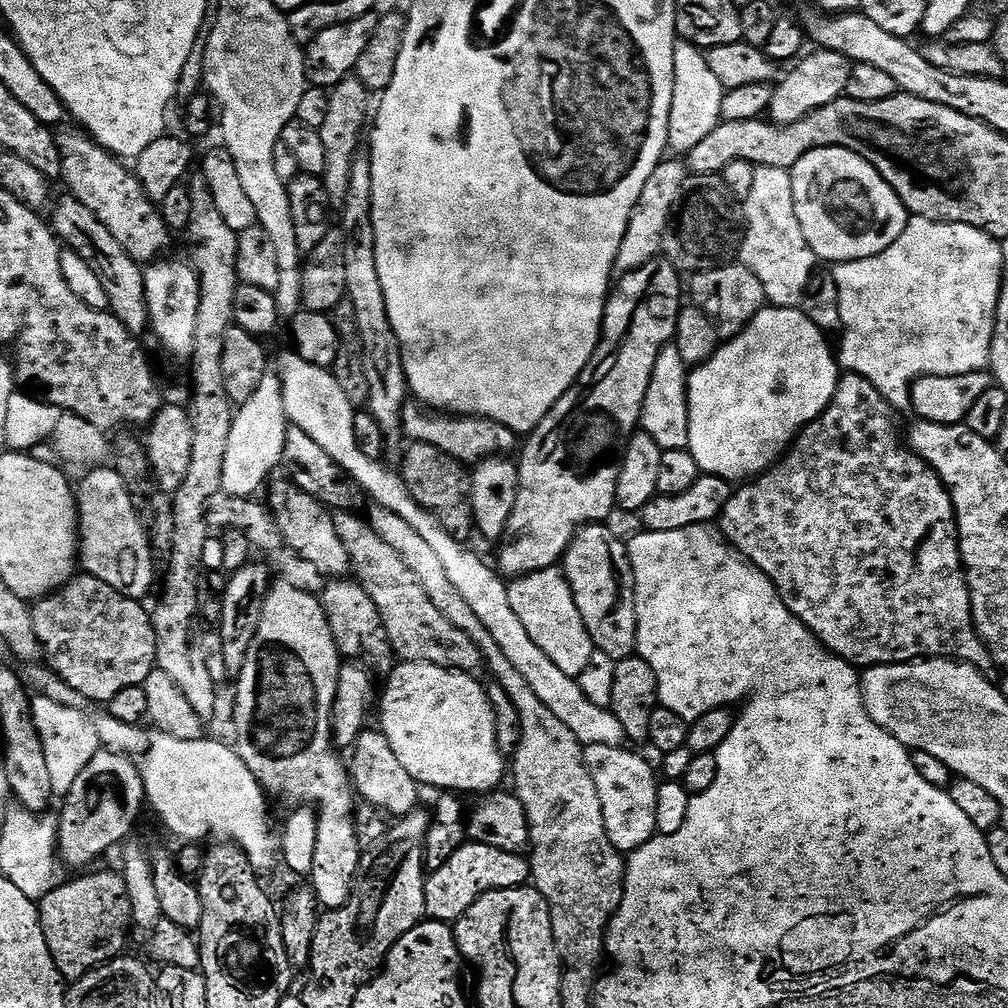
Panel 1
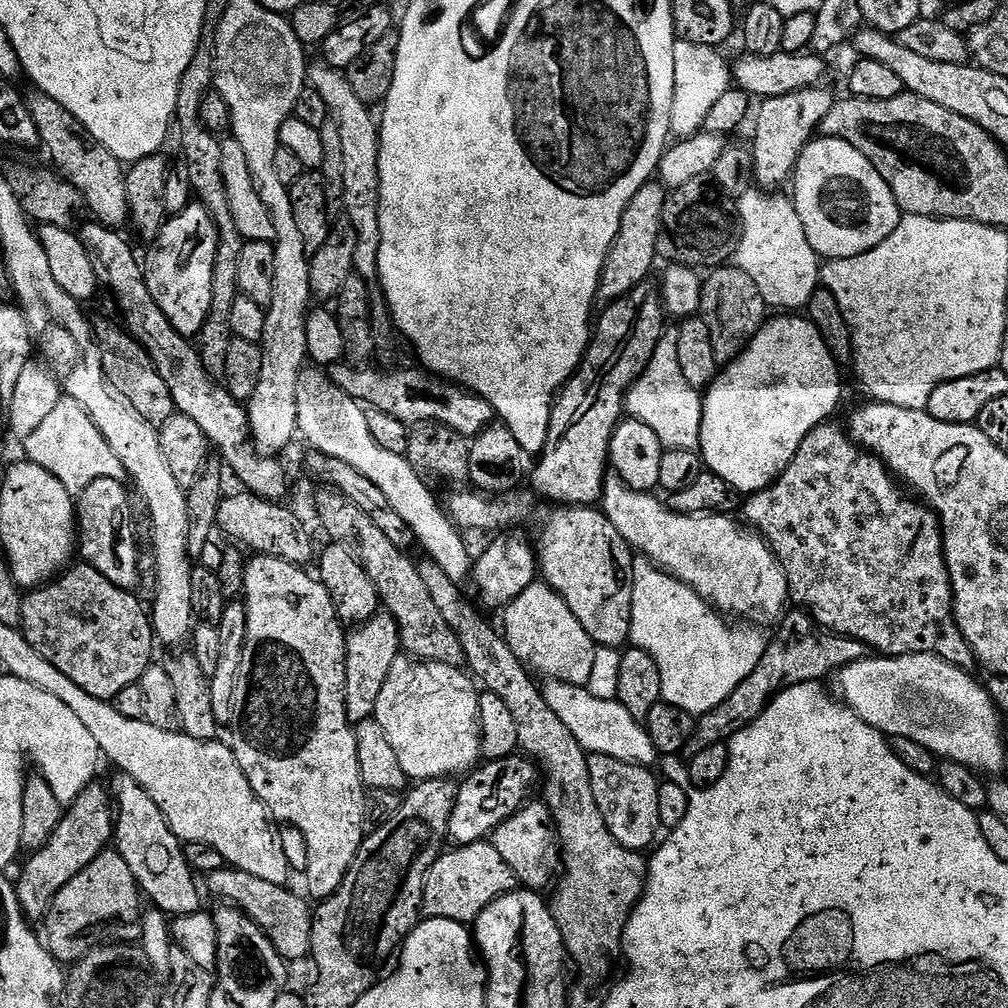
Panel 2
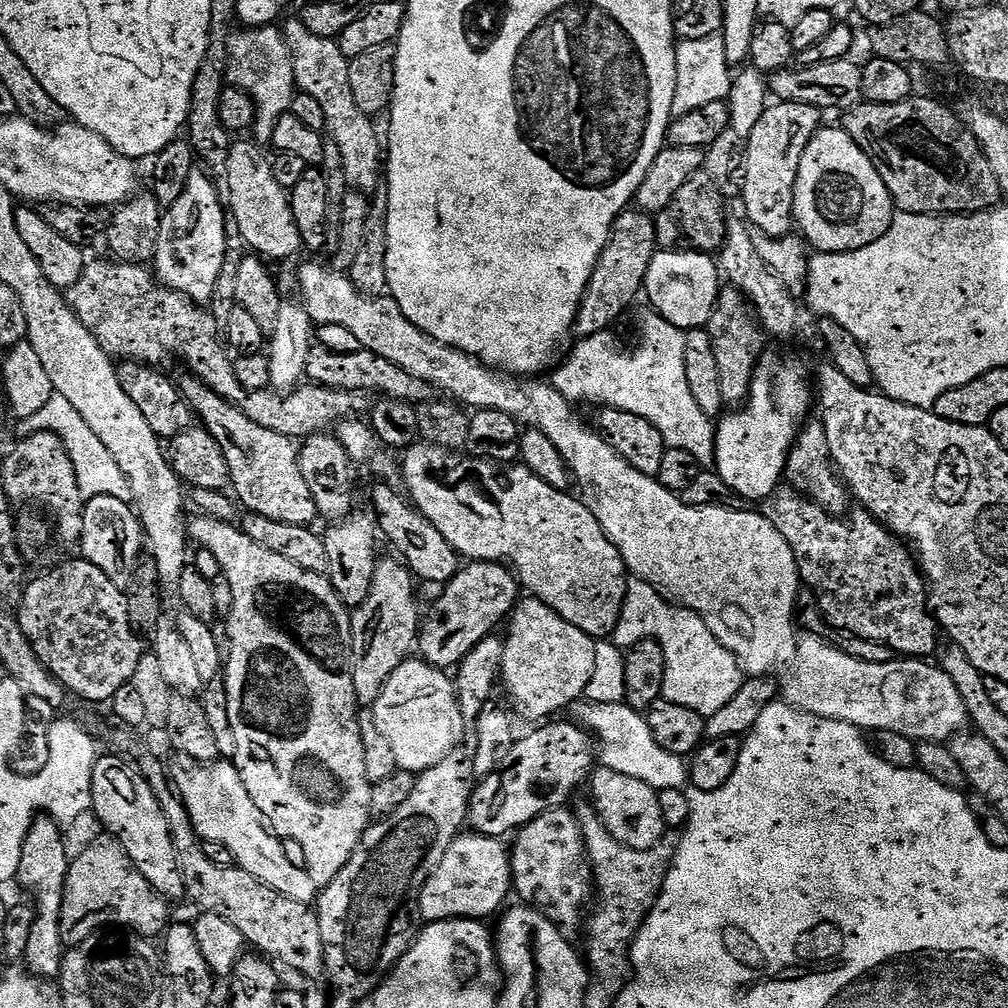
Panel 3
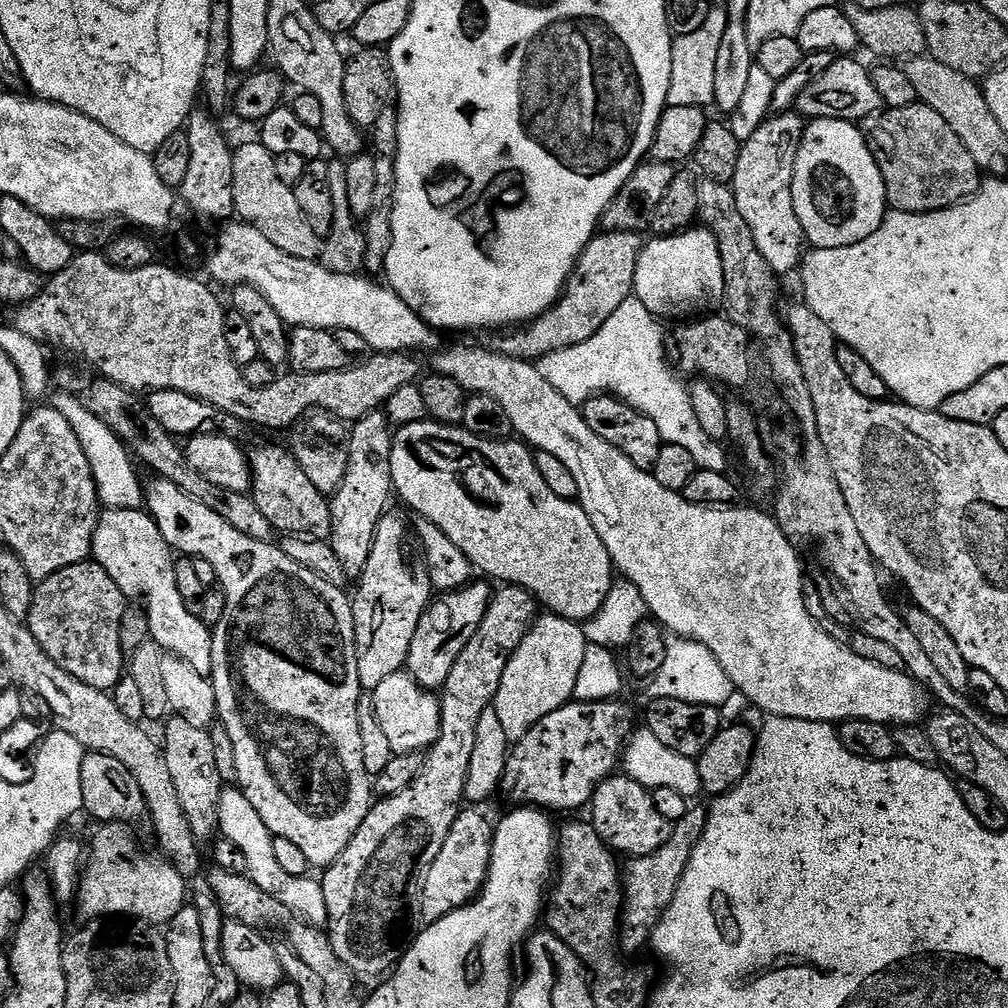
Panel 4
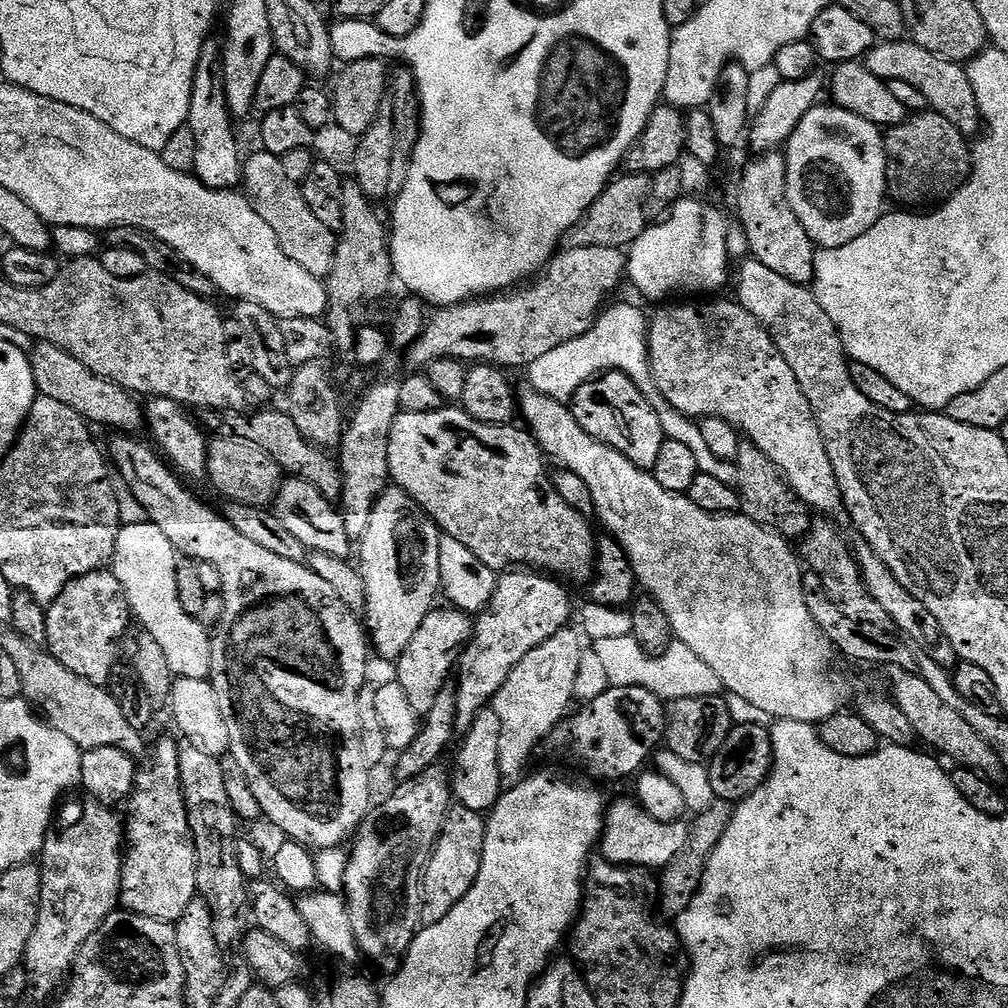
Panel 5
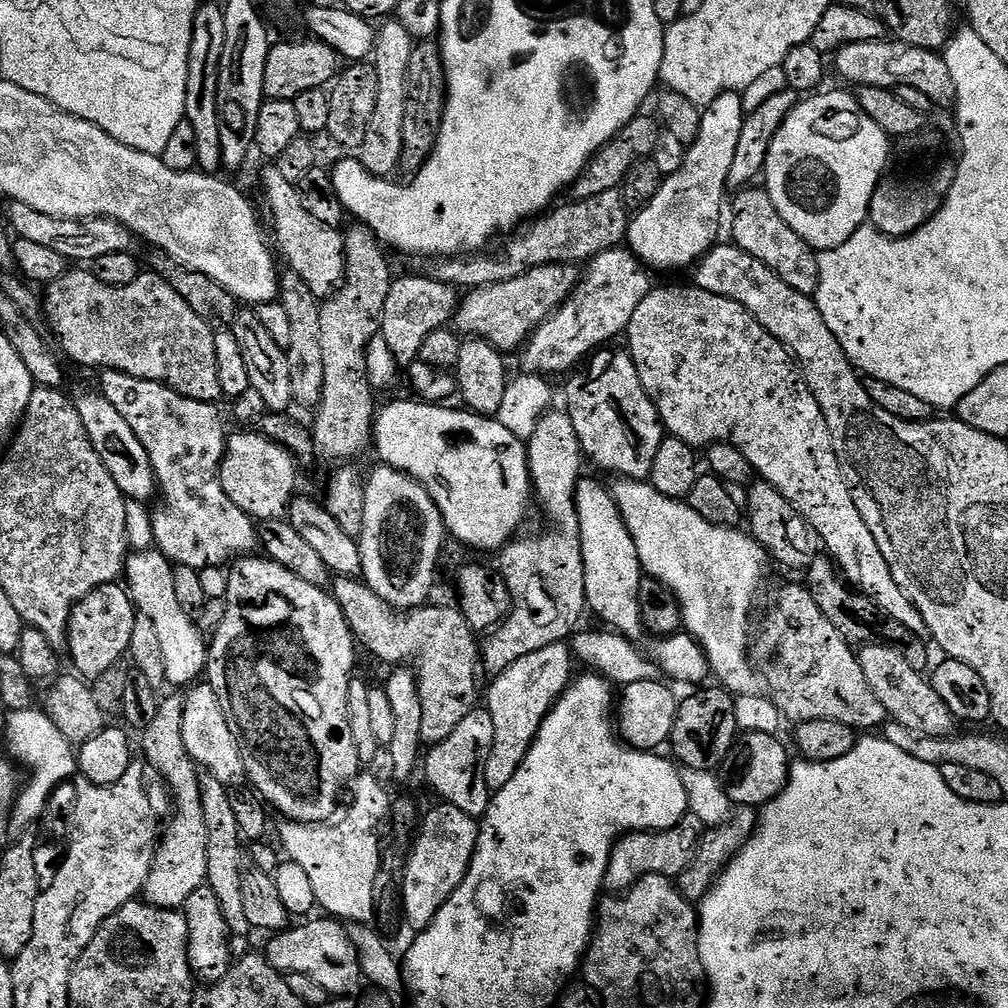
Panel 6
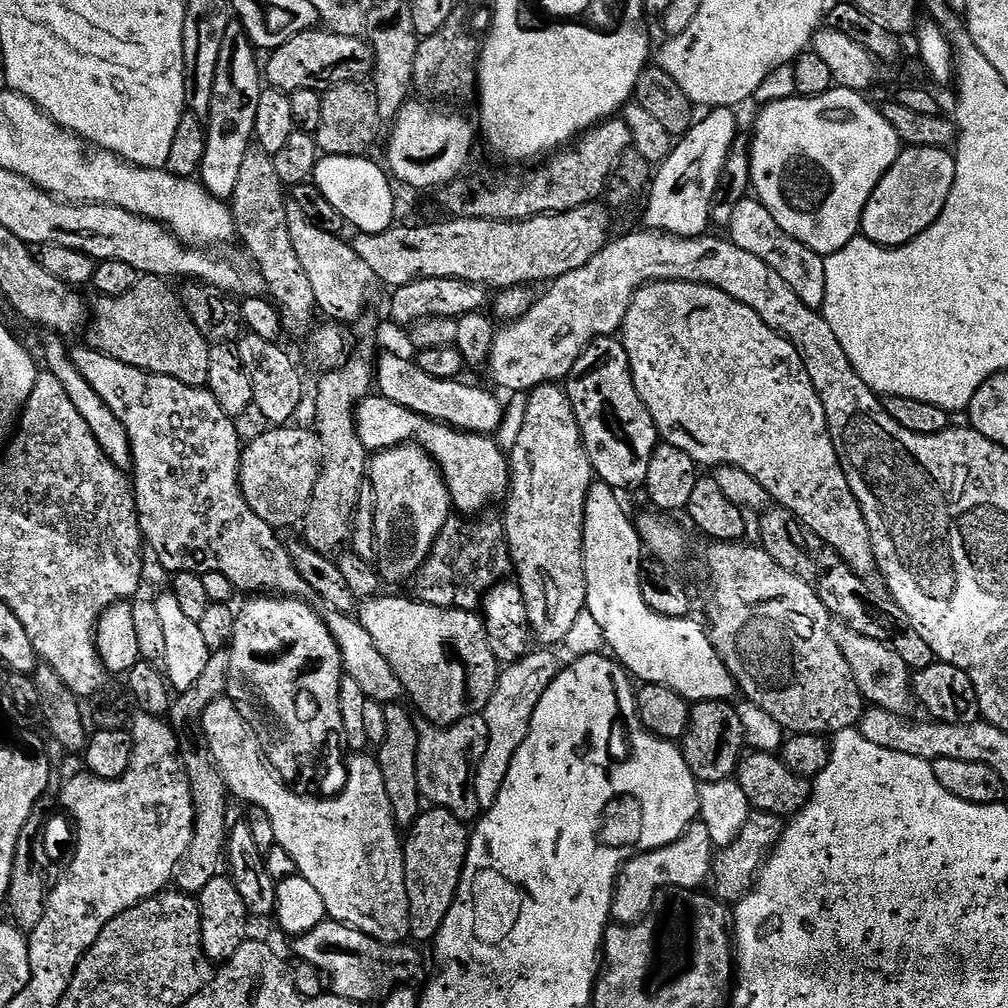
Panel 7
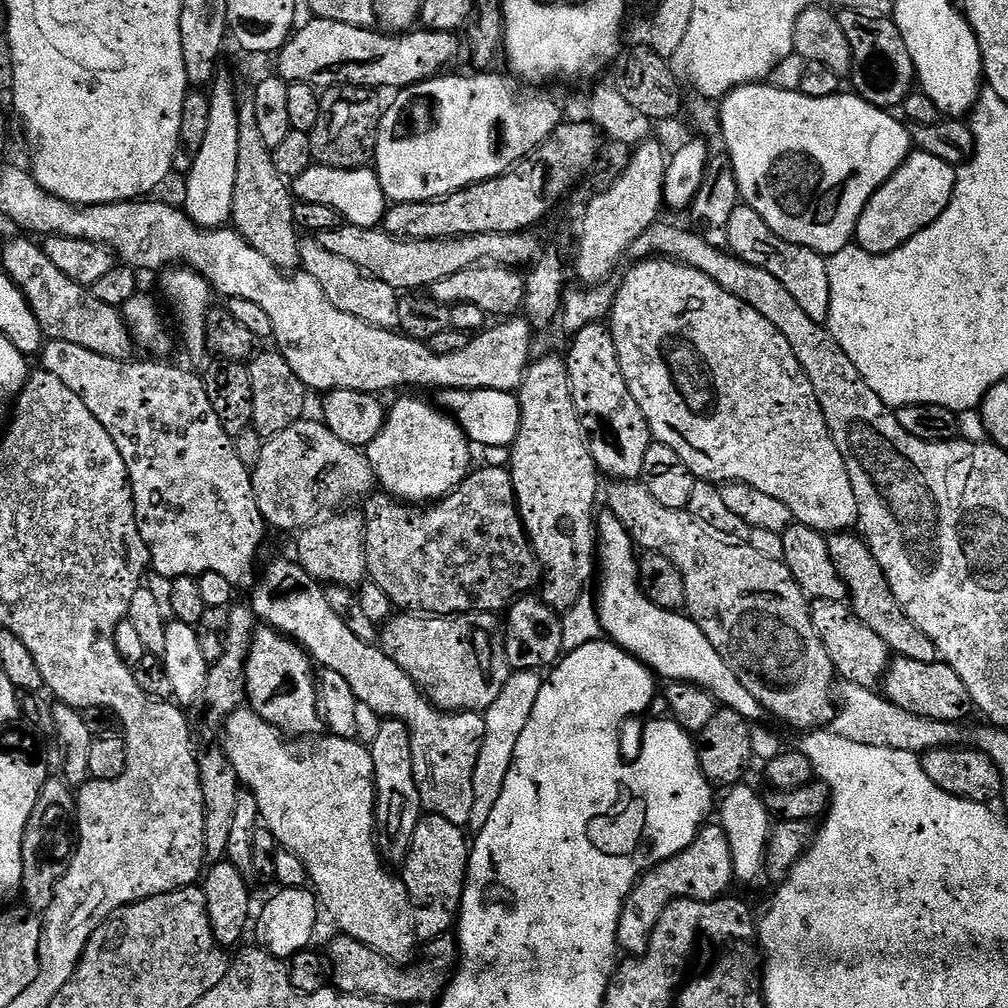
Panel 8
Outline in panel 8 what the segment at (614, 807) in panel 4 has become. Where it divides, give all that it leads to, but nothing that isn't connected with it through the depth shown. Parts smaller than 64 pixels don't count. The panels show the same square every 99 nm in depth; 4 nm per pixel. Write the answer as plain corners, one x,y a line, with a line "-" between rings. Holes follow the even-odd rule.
719,822
705,823
686,850
651,868
636,881
620,915
617,945
623,951
625,948
628,954
642,954
648,949
652,931
658,926
666,906
670,906
673,900
718,900
731,884
734,884
734,873
730,838
726,838
726,830

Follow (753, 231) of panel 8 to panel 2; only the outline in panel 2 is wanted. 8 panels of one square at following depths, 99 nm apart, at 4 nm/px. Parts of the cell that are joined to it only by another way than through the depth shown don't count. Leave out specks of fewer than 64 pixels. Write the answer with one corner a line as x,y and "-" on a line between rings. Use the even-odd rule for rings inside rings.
825,86
798,90
794,94
782,94
761,103
756,116
756,144
751,145
756,163
755,183
765,190
776,190
779,184
787,185
793,179
800,151
817,135
822,118
830,114
837,97

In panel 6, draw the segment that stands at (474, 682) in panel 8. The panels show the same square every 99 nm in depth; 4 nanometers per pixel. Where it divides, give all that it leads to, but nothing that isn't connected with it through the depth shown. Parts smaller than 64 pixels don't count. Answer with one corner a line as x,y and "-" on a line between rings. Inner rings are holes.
336,576
330,591
363,651
373,652
387,666
404,666
412,662
408,660
416,660
416,689
422,698
422,745
450,738
458,730
458,722
476,711
476,699
482,696
482,648
459,607
394,610
363,579
354,576

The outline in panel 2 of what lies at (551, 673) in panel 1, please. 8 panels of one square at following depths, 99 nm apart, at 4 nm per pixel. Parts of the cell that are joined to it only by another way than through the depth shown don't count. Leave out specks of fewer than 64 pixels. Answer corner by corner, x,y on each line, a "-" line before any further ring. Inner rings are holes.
305,370
300,374
298,382
298,422
296,427
301,437
312,443
311,447
317,452
326,454
330,458
339,458
341,462
347,462
354,466
382,494
394,511
410,526
410,530
416,535
419,547
424,547
427,559
433,560
450,578
457,582
469,579
474,567
473,553
468,553
464,545
461,529
452,522
452,517
436,501
436,496
427,488
425,477
420,476
414,470
407,456
390,454
390,450
382,450
378,442
370,434
370,425
366,422
366,411
360,401
350,398
332,381
331,375
324,370
-
544,680
542,691
546,698
546,706
558,714
558,718
578,738
578,742
589,754
606,754
610,758
618,758
622,762
631,764
655,765
658,753
654,742
650,742
647,727
641,721
635,720
622,706
620,701
603,701
591,694
586,686
567,684
561,680

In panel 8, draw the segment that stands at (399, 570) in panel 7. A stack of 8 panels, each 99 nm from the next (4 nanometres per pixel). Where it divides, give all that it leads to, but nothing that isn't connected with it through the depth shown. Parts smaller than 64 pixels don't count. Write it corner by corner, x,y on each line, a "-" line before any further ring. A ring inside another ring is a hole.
415,395
405,396
405,400
387,409
382,430
369,442
366,455
383,491
397,501
424,506
443,500
463,484
473,467
474,448
447,412
435,403
415,400

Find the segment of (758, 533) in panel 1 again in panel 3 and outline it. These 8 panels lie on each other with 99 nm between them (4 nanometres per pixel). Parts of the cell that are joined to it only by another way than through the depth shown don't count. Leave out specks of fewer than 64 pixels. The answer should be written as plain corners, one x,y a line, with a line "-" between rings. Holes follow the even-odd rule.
791,486
775,488
762,501
762,515
774,530
778,530
778,534
786,538
790,550
794,550
796,571
803,587
816,595
816,603
833,629
849,632
858,638
877,640
904,658
932,658
937,655
942,632
928,603
928,585
923,571
909,545
891,528
865,510
856,510
852,521
847,524
842,520
844,518
837,518

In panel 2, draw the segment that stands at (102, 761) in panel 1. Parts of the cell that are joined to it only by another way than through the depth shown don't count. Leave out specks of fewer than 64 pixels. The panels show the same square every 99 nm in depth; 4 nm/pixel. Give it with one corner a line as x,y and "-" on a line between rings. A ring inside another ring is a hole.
93,782
78,794
78,798
67,805
62,822
58,822
58,830
50,838
45,848
37,848
31,853
32,856
24,864
20,877
15,877
14,887
16,897
20,903
20,911
32,922
43,921
47,916
58,890
70,882
98,854
102,854
114,840
114,801
109,789

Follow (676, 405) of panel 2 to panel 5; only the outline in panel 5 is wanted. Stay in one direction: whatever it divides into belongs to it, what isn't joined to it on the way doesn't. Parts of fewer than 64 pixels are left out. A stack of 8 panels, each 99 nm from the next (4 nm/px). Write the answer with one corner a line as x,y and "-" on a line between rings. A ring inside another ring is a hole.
614,304
597,317
591,330
586,334
563,343
557,349
550,350
545,357
529,364
526,369
526,375
530,380
529,387
556,401
569,403
581,386
602,373
606,371
624,373
651,402
652,409
658,414
665,439
685,444
693,451
694,458
697,458
700,472
713,475
718,482
736,489
739,473
735,461
714,457
702,437
699,423
674,410
657,390
653,381
652,367
649,366
647,315
644,316
641,310
632,304

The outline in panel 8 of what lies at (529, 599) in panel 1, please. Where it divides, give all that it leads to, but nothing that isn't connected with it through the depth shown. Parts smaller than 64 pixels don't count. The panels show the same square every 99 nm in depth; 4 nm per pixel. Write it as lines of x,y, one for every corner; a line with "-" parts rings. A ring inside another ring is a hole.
513,671
506,686
502,686
502,694
498,694
488,711
483,713
486,734
482,750
478,754
478,766
474,766
474,814
470,814
470,822
467,825
473,833
480,832
482,826
486,826
490,814
494,811
494,805
498,802
498,794
502,794
506,786
506,774
510,774
518,738
522,738
526,722
530,722
534,702
538,702
538,690
542,690
544,681
545,677
540,672

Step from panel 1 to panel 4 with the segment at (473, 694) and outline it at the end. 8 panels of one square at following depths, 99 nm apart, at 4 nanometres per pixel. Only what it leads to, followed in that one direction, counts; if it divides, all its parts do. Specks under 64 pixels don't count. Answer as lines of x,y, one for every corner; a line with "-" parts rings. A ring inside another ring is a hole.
401,670
390,674
370,695
378,726
382,726
393,753
420,754
432,747
440,733
440,701
429,689
422,688
407,671

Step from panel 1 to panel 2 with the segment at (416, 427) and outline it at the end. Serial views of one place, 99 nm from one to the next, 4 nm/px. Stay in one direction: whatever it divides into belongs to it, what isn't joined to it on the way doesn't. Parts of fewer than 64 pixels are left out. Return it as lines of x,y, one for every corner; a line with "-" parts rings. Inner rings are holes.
352,362
331,365
332,381
350,398
360,401
368,408
383,410
398,418
398,422
415,426
418,424
441,424
466,438
481,436
498,417
494,406
476,392
455,382
449,382
427,370
404,368
401,372
383,372
372,366
357,366

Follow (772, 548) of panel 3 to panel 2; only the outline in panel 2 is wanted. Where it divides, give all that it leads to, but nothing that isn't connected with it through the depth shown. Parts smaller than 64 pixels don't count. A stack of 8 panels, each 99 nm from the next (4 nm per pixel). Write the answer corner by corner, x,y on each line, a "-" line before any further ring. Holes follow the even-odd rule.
608,478
604,481
604,495
602,497
602,511
604,515
610,518
610,522
614,522
614,530
618,530
618,534
622,534
622,538
630,547
633,548
641,557
647,558
656,565
657,568
664,572
669,572
676,580
681,580
686,586
690,586
698,593
698,595
706,601
707,604
712,605
717,612
721,614
729,614
733,612
736,616
749,616
749,621
760,622
765,616
766,619
775,621
777,617
785,611
784,603
789,603
790,597
788,595
788,583
786,582
786,574
782,570
782,566
776,561
776,556
769,548
768,543
764,541
761,536
752,531
751,528
745,526
739,519
731,520
728,514
701,514
699,516
679,516
677,512
673,512
667,503
664,504
660,500
655,500
655,495
646,492
635,492
633,488
628,488
624,485
624,481
619,478
-
931,654
859,660
840,669
838,673
839,695
843,703
854,709
858,718
862,718
885,736
911,738
913,742
926,746
926,750
933,752
941,761
953,760
974,769
977,774
996,774
1004,764
1004,732
1000,729
1002,717
994,706
987,687
981,681
979,684
976,678
963,668
956,668
950,662

